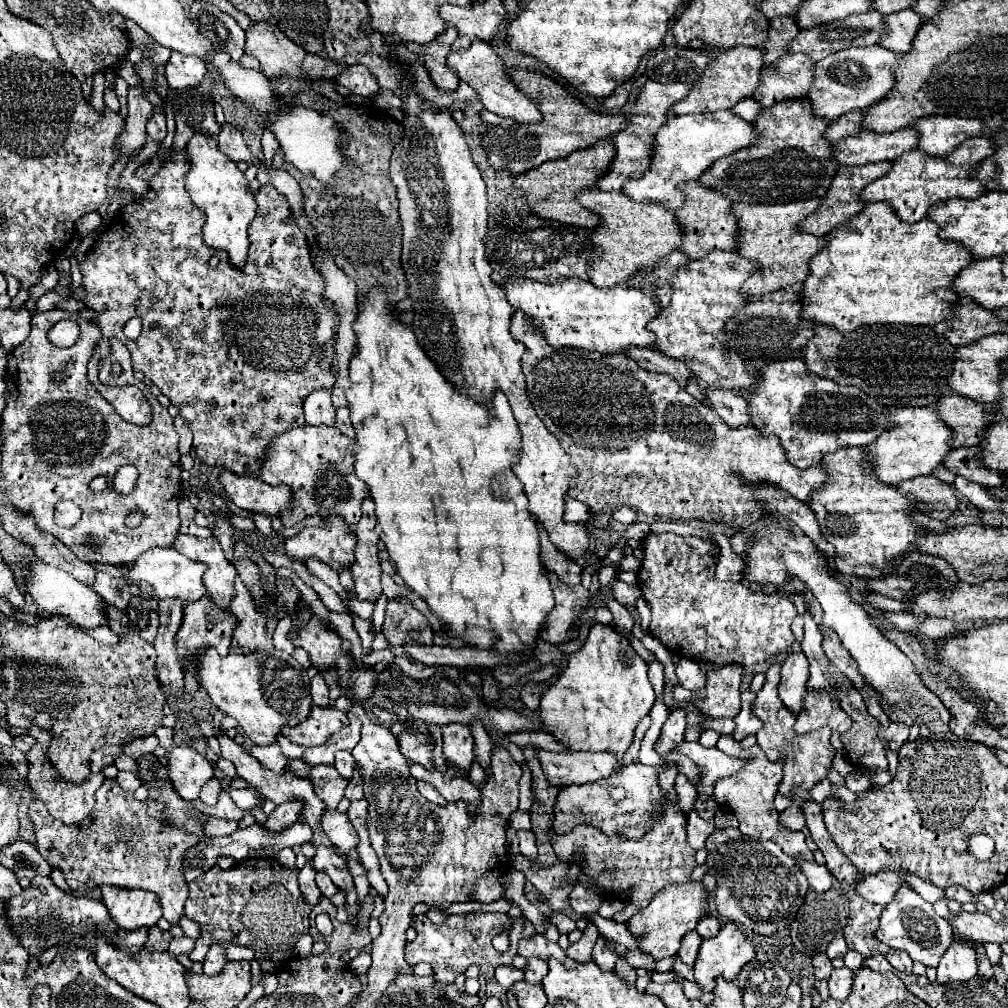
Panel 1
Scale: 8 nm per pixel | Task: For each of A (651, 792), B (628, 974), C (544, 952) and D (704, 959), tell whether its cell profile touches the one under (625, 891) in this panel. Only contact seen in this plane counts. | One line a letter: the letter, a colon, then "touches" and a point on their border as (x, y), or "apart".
A: touches (614, 834)
B: apart
C: apart
D: apart

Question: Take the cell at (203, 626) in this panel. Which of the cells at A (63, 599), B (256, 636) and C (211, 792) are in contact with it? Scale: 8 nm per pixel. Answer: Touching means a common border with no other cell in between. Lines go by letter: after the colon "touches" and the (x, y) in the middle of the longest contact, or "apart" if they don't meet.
A: apart
B: touches (235, 622)
C: apart

